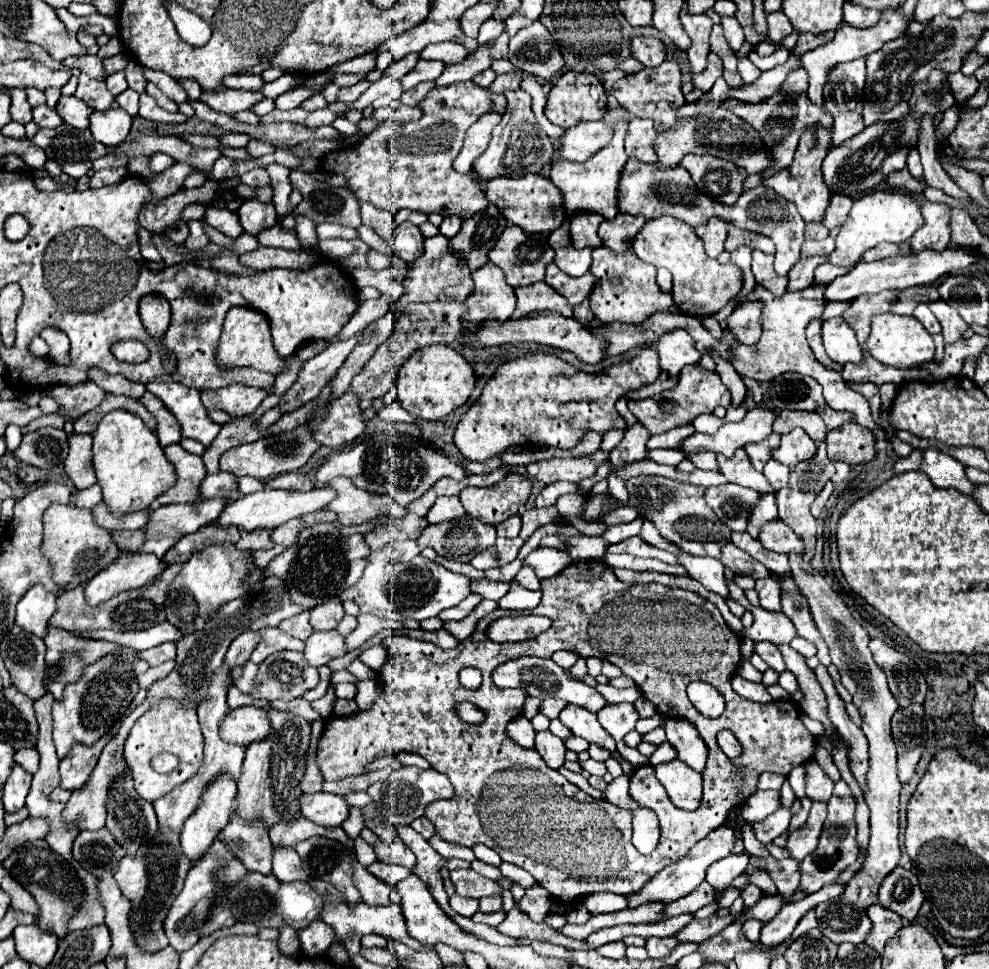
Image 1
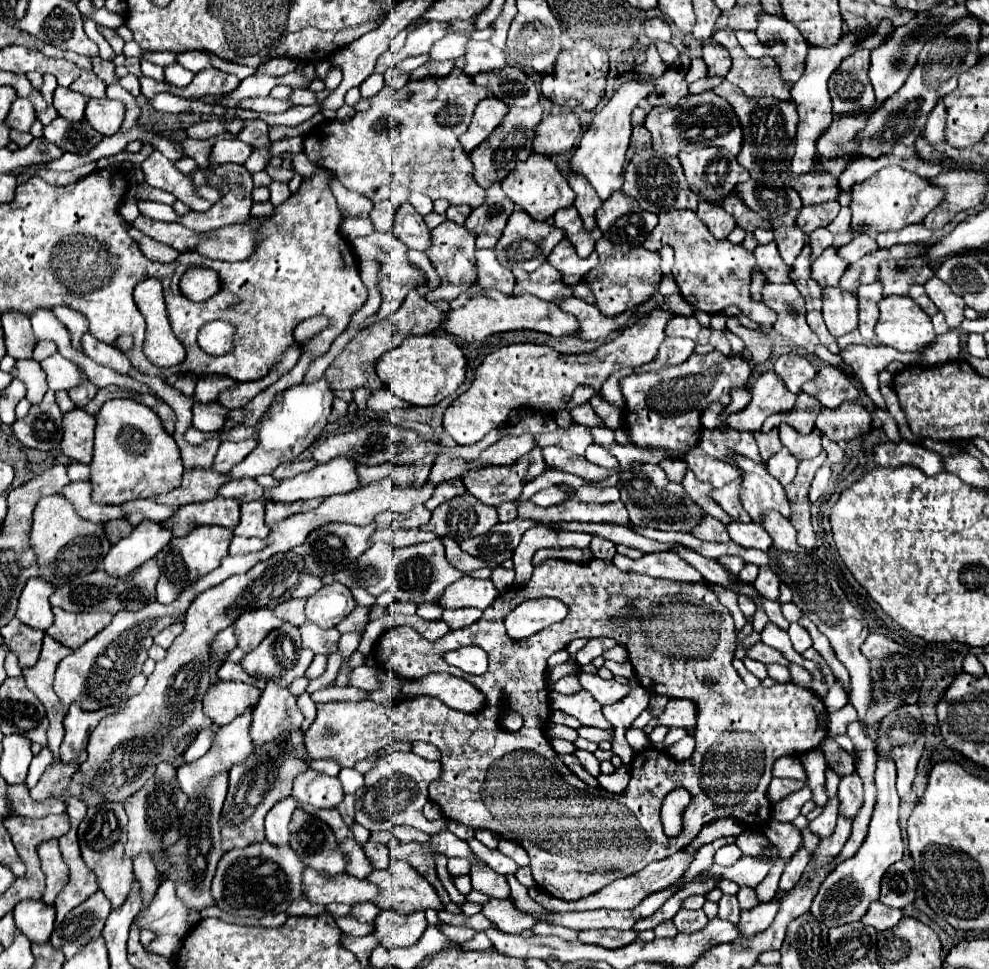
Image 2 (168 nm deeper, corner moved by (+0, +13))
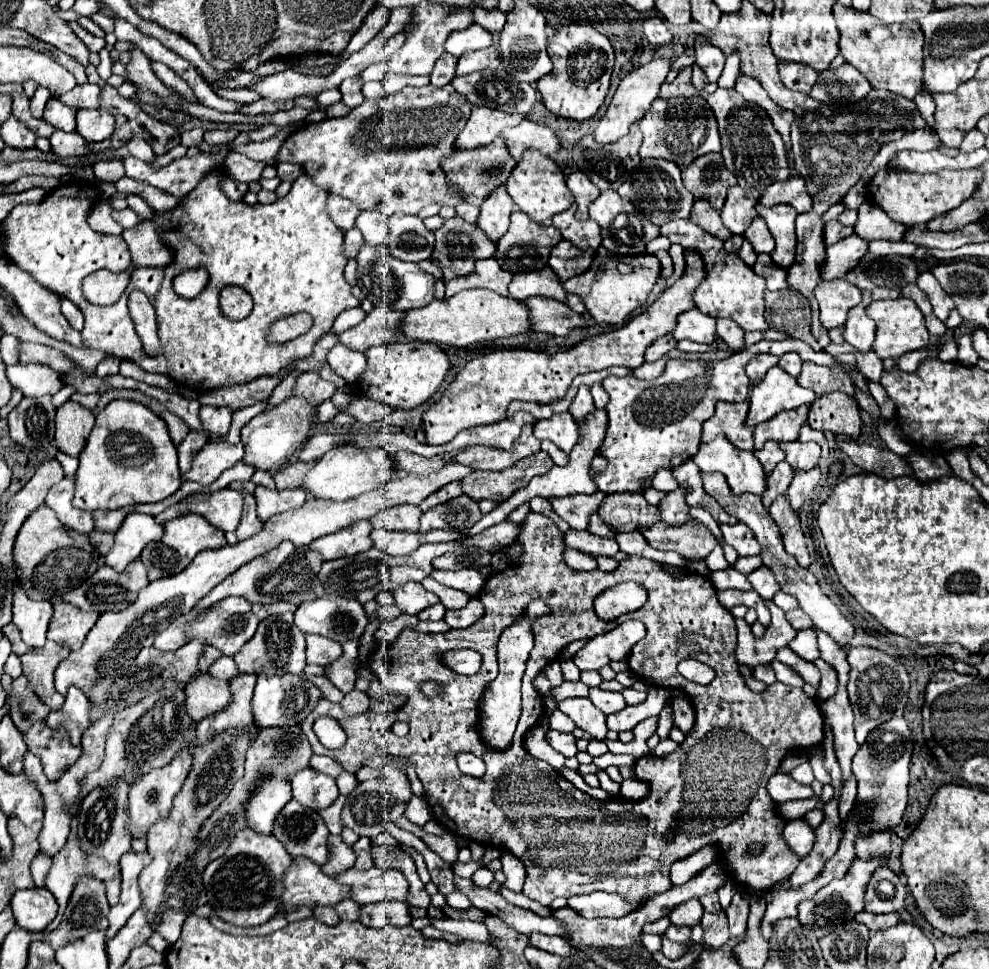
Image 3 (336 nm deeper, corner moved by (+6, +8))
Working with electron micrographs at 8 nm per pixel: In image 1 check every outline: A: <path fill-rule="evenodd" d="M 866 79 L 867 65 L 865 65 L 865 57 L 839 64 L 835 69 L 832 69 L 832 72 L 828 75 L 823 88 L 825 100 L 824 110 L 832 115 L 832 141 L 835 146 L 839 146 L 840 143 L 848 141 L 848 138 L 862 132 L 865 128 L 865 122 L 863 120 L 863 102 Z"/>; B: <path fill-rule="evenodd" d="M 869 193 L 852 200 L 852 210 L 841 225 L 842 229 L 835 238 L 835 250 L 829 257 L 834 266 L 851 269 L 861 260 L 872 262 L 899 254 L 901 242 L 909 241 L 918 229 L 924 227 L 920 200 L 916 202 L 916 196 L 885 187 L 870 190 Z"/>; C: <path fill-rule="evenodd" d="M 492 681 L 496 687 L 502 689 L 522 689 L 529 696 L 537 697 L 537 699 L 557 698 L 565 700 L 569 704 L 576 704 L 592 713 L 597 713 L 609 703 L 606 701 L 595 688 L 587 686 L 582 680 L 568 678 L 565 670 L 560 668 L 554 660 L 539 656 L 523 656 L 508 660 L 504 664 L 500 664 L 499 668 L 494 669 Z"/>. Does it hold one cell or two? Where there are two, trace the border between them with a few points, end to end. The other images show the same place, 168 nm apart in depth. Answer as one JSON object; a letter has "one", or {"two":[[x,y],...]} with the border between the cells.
{"A":"one","B":{"two":[[899,244],[879,241],[862,255],[862,259]]},"C":"one"}

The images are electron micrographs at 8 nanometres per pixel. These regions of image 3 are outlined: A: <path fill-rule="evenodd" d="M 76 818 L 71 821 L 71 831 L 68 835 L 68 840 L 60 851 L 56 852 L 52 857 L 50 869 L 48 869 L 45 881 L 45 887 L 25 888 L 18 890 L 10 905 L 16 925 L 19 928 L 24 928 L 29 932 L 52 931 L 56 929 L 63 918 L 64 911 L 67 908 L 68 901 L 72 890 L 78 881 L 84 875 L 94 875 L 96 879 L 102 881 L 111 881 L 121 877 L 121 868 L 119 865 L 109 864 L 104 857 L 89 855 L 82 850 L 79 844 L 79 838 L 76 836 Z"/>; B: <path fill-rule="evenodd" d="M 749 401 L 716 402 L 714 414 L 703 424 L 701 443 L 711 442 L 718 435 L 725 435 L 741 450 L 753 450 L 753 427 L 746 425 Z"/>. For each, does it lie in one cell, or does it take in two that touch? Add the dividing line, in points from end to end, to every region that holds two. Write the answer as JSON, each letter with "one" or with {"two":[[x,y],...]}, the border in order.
{"A":{"two":[[44,887],[53,896],[58,907],[54,918],[46,926],[46,929]]},"B":"one"}

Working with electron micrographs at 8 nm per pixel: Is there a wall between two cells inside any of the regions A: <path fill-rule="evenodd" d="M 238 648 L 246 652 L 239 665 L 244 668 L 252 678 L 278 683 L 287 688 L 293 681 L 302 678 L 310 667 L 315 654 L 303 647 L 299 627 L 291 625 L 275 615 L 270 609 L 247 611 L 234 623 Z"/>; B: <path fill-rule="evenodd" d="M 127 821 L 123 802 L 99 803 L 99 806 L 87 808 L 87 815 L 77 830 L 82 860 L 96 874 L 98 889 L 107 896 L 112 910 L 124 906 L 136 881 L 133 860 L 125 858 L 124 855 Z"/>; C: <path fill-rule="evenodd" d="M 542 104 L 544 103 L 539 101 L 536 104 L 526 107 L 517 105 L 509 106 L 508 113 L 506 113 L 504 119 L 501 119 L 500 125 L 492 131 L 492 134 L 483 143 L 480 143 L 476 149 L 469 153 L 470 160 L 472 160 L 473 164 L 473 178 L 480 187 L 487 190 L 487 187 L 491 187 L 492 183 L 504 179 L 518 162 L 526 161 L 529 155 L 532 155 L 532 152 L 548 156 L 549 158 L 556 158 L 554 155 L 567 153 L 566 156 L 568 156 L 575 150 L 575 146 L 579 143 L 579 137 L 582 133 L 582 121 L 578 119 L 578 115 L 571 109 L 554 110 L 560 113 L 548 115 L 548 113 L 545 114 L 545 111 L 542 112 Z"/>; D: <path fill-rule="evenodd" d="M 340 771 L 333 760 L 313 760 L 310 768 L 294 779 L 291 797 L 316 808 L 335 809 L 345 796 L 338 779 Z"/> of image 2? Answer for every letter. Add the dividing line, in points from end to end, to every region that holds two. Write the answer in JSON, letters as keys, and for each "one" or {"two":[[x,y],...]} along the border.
{"A":{"two":[[284,622],[272,630],[247,654]]},"B":"one","C":{"two":[[544,113],[535,131],[533,151]]},"D":{"two":[[310,768],[331,776],[337,776]]}}

